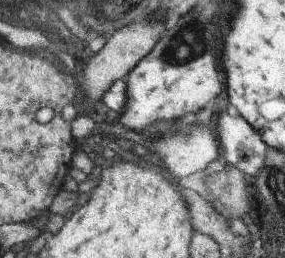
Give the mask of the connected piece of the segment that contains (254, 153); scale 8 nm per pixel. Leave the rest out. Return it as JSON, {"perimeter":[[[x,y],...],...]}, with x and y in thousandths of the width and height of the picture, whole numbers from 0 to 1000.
{"perimeter":[[[793,426],[768,434],[754,508],[768,581],[796,632],[853,674],[902,678],[916,663],[933,558],[839,442],[818,453]]]}

